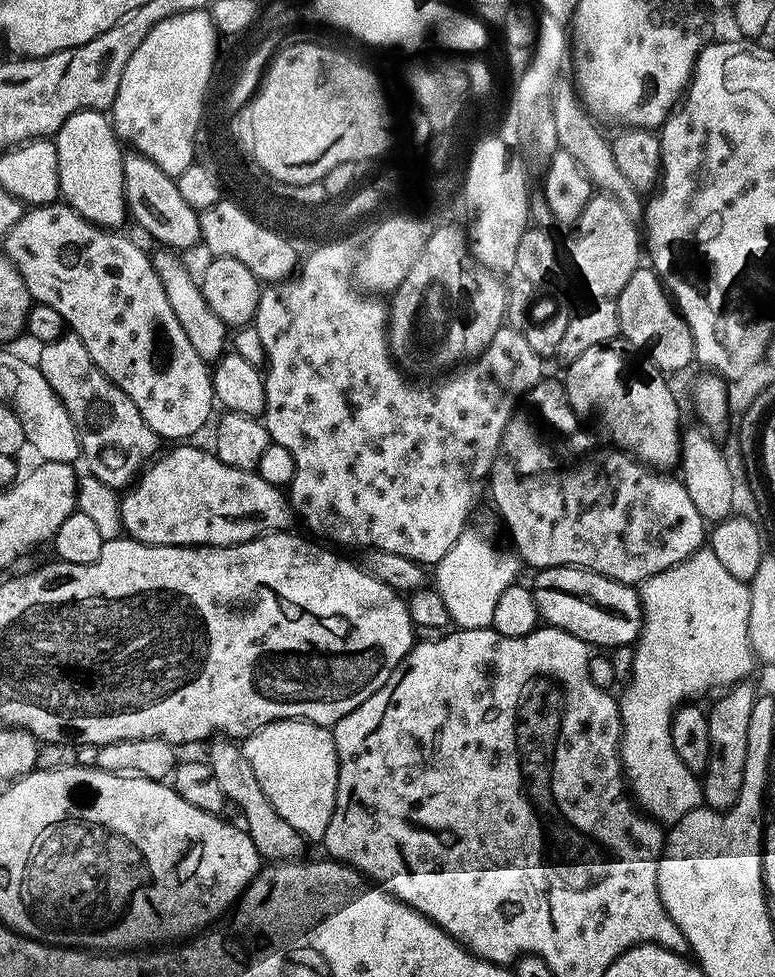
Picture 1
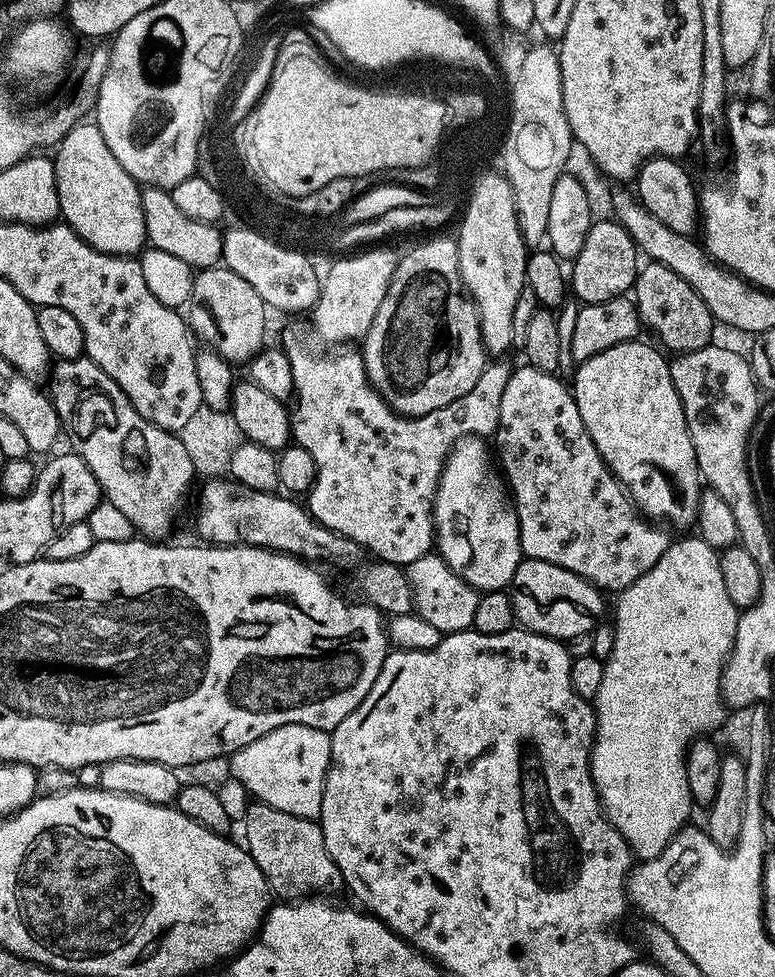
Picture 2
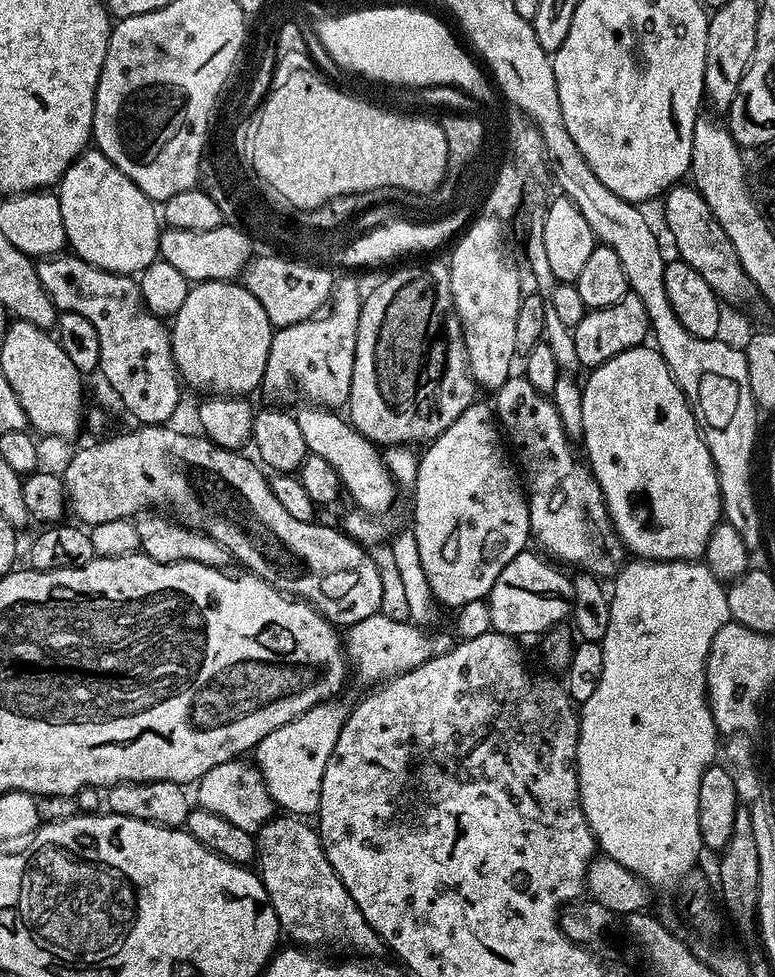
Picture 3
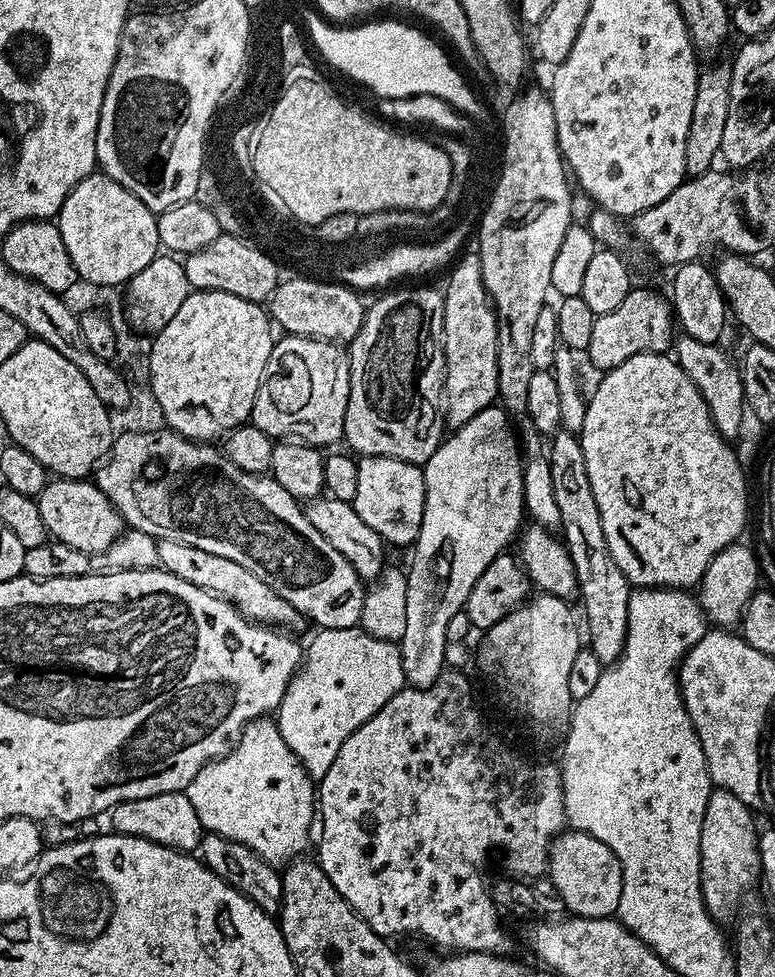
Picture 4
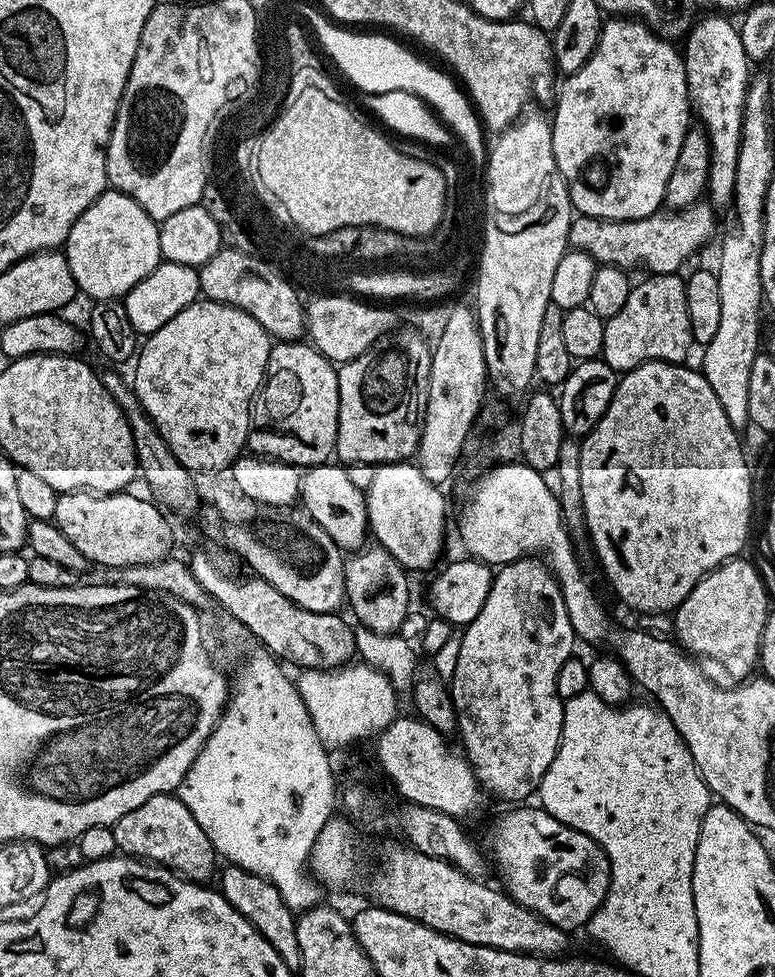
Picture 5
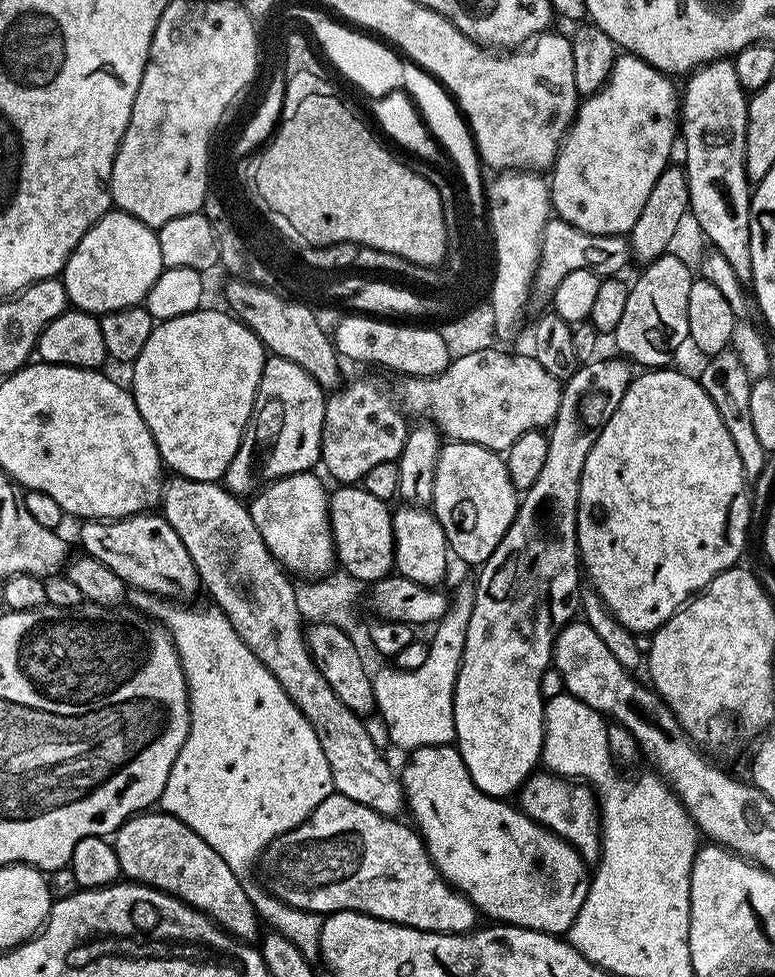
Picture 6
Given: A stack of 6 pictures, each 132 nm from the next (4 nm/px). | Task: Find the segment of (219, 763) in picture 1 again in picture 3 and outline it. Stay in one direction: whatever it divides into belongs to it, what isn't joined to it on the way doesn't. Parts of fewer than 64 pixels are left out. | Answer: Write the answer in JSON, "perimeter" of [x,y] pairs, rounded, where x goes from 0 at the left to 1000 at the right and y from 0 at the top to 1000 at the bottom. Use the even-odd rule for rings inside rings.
{"perimeter":[[[356,833],[335,846],[334,852],[329,853],[330,880],[333,885],[335,884],[333,896],[343,907],[343,915],[359,936],[363,955],[370,961],[372,958],[377,961],[373,963],[387,968],[396,968],[403,972],[412,971],[412,966],[418,966],[422,962],[445,962],[452,969],[461,970],[470,977],[466,980],[489,980],[485,977],[489,976],[490,970],[493,974],[490,959],[472,944],[472,940],[467,940],[467,931],[462,931],[457,919],[452,919],[452,915],[446,911],[441,899],[436,899],[431,886],[426,886],[413,861],[412,851],[404,844],[401,847],[397,843],[401,842],[386,835]]]}

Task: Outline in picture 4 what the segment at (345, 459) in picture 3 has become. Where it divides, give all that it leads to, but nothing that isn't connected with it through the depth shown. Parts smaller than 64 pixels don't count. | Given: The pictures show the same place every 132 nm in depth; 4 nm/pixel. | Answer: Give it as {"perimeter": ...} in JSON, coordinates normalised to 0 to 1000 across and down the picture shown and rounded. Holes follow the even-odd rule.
{"perimeter":[[[471,467],[462,474],[462,506],[457,506],[452,515],[459,520],[462,529],[495,555],[535,558],[546,534],[546,478],[497,467]]]}

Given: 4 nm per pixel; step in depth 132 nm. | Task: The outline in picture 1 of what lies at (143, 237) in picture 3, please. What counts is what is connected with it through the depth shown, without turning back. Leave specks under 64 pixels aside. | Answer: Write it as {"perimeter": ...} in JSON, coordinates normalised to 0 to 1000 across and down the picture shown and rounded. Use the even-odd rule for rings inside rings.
{"perimeter":[[[106,113],[90,117],[90,121],[85,121],[83,128],[72,134],[70,146],[75,158],[75,186],[81,208],[129,233],[154,234],[156,232],[154,229],[159,230],[166,224],[168,218],[165,208],[160,206],[157,170],[161,153],[157,150],[155,140],[145,131],[143,122],[135,116],[121,113]]]}

